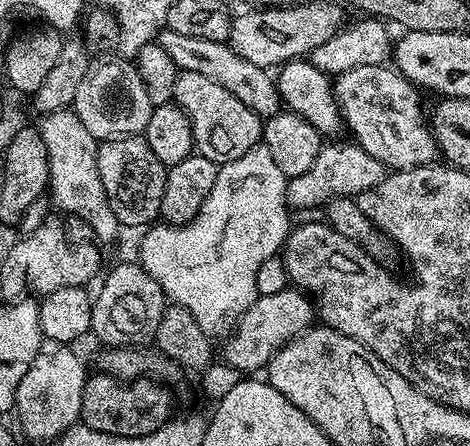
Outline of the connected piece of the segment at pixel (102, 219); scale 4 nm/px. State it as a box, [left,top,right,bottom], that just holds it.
[37,110,121,240]

